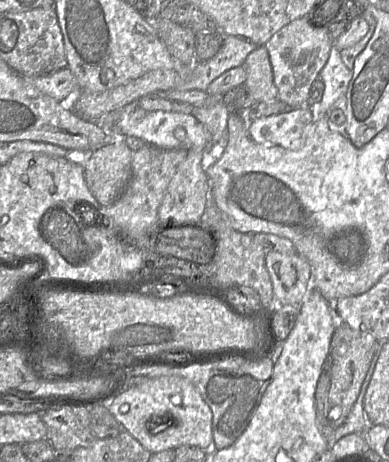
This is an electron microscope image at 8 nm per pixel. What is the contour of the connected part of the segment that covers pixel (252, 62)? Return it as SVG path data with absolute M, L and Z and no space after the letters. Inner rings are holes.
M264 45L256 48L247 56L244 68L247 74L245 84L255 101L265 102L278 99L269 53Z

